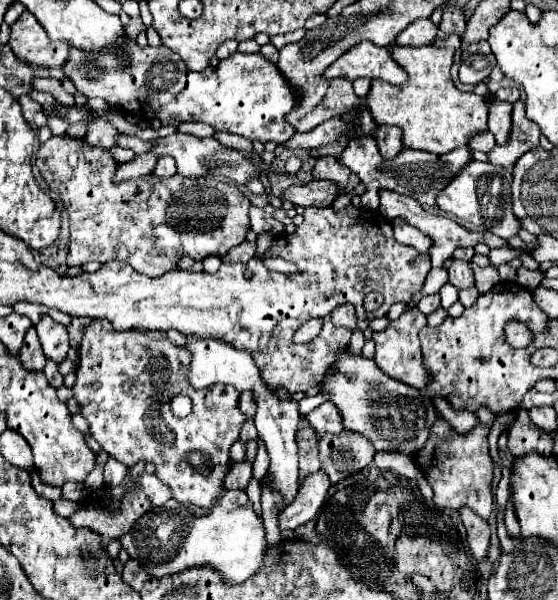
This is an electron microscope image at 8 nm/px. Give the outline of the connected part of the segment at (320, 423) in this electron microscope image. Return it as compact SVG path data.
M323 403L313 409L307 415L307 421L317 433L339 433L343 429L341 415L337 415L337 407L333 407L331 403Z

